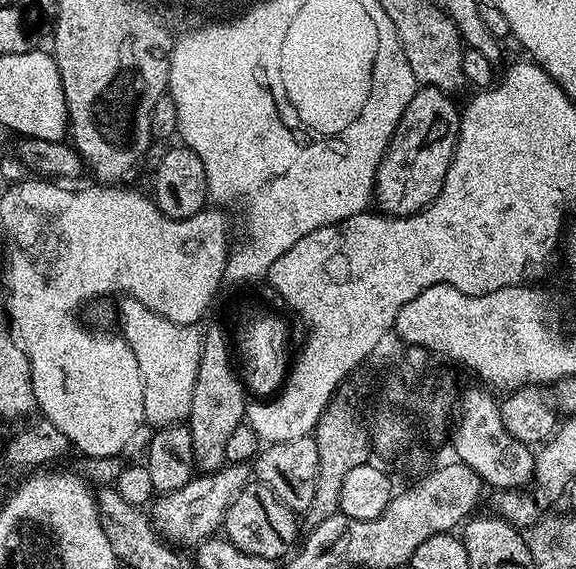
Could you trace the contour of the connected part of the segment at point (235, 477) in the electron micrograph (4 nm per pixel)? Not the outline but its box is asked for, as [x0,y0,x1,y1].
[152,464,252,548]

